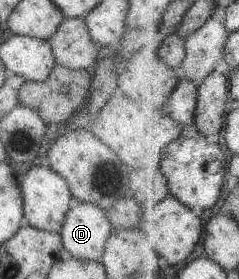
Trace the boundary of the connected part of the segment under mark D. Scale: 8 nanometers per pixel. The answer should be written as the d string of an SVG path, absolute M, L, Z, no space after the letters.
M73 202L63 216L58 236L66 256L81 261L98 261L105 240L113 230L105 210L92 203Z

